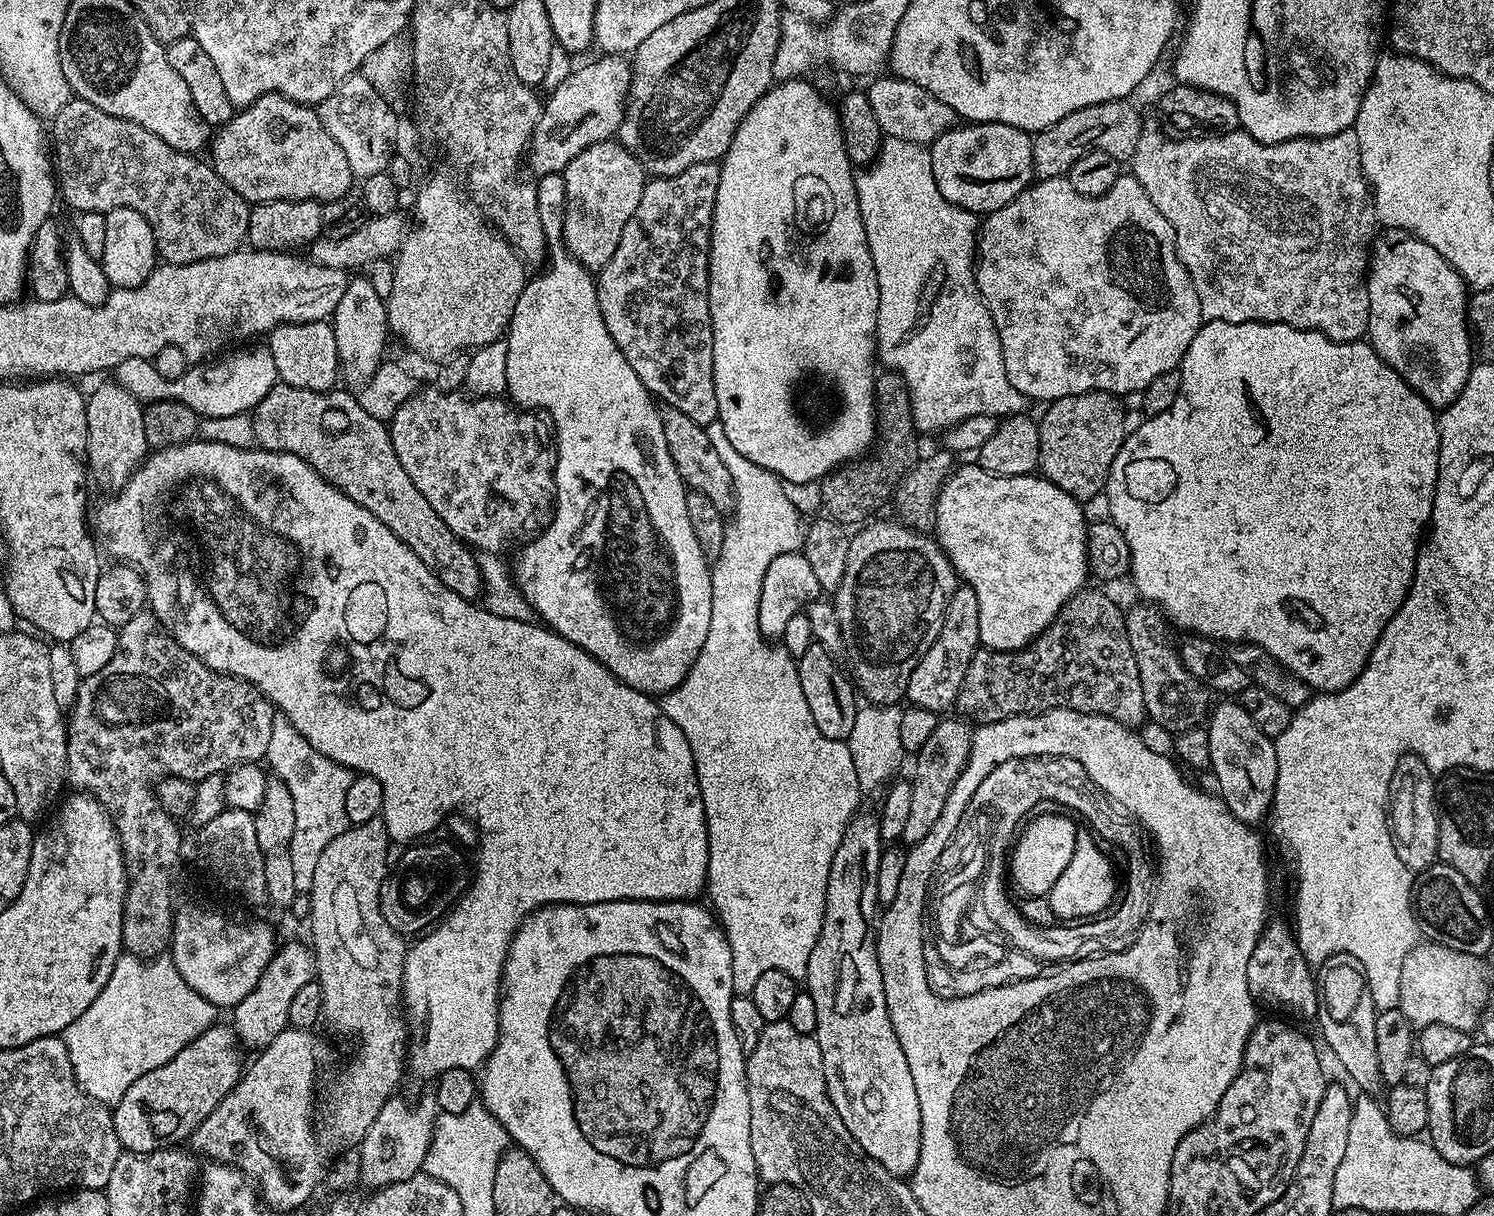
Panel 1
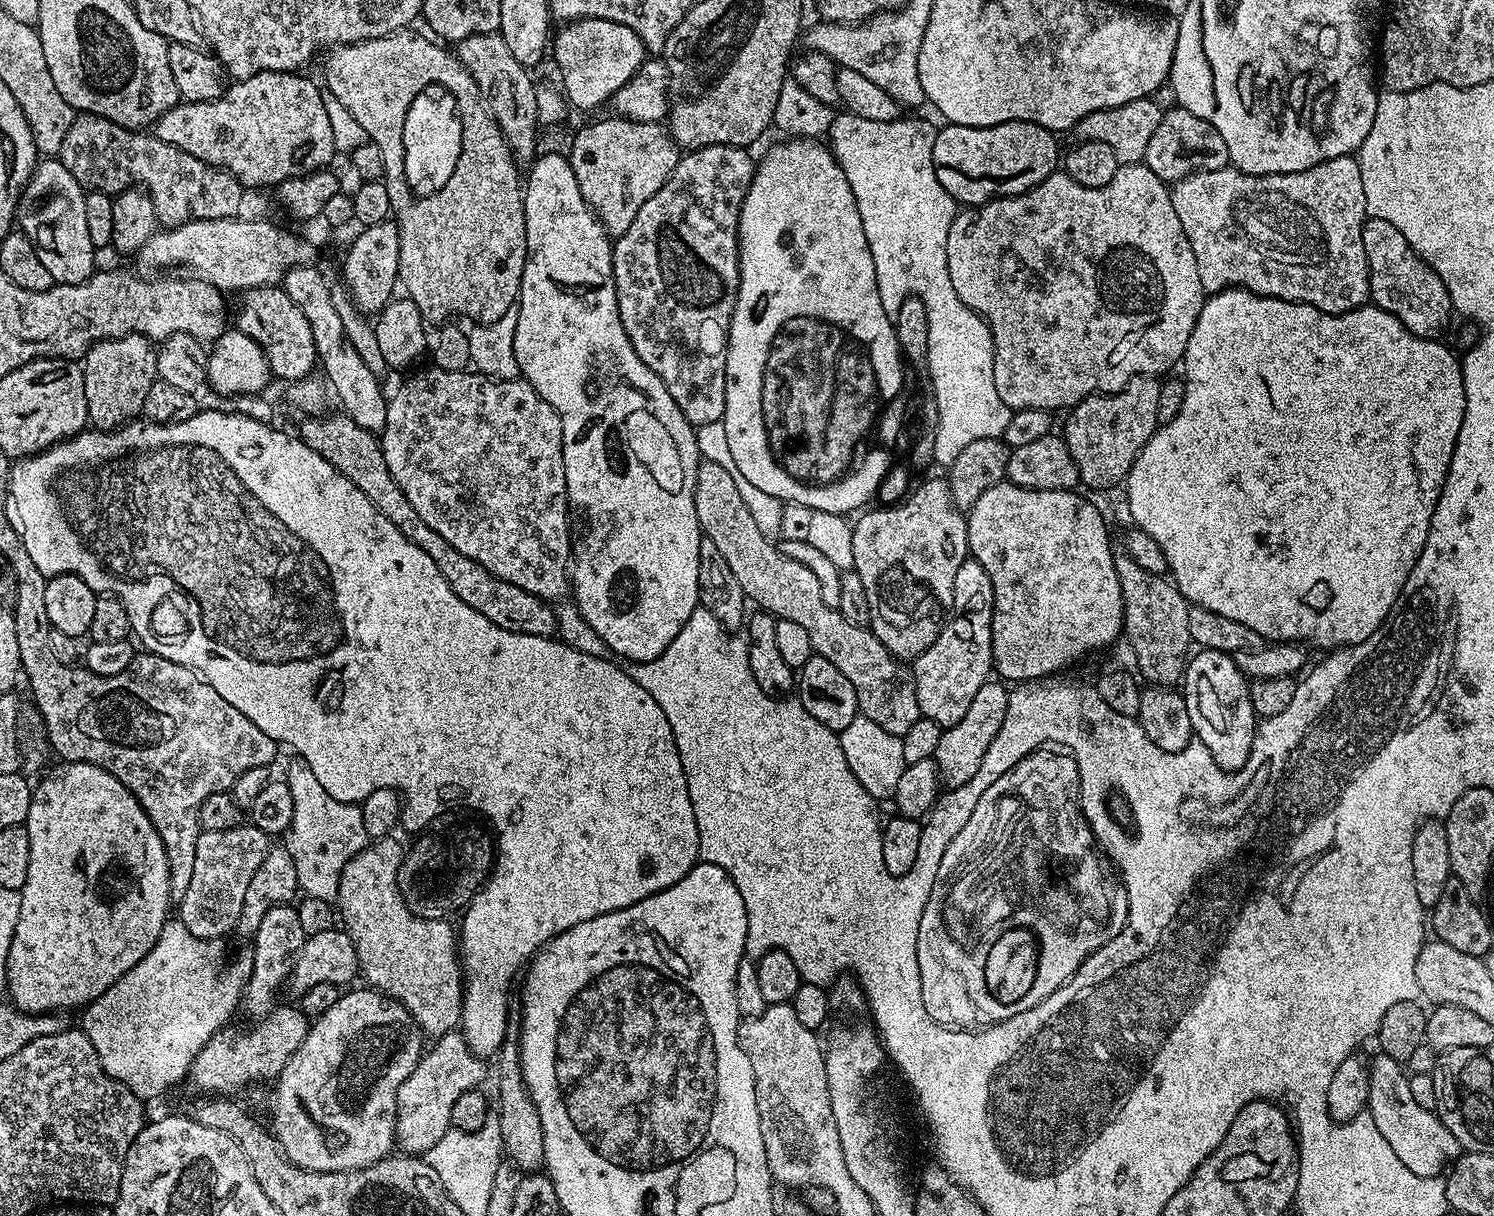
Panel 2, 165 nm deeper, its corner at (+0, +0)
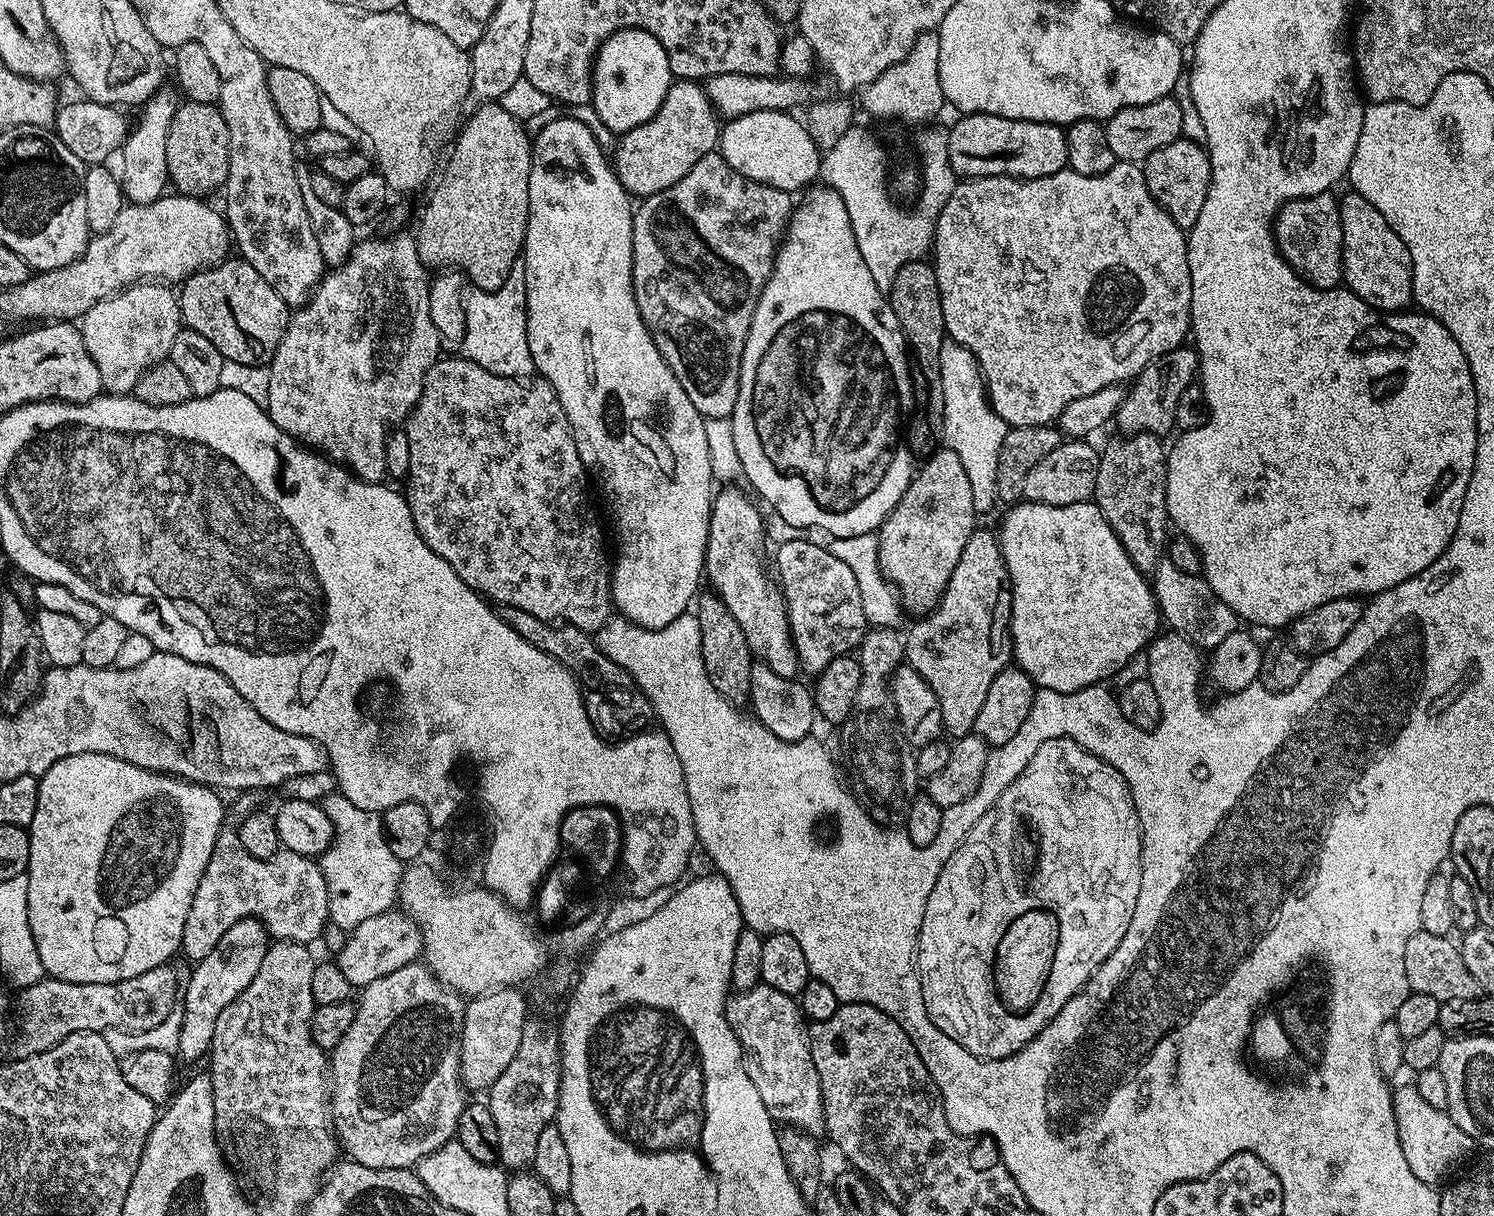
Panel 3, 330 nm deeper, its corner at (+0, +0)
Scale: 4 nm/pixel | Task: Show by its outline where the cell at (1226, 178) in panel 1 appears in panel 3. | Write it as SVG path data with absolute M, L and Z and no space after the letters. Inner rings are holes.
M1327 191L1316 196L1303 196L1301 200L1288 201L1280 208L1274 225L1276 246L1284 261L1315 288L1335 288L1344 279L1344 239L1340 221L1340 201L1332 195L1331 191Z

